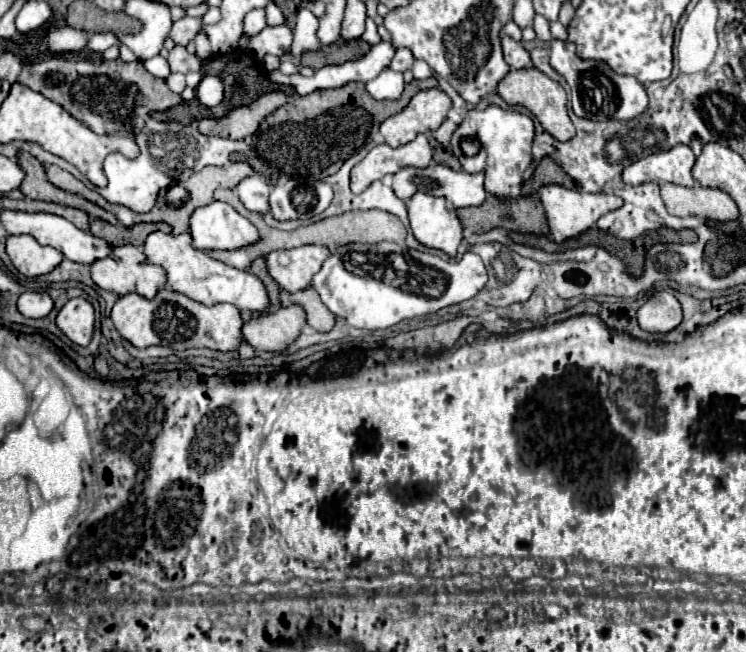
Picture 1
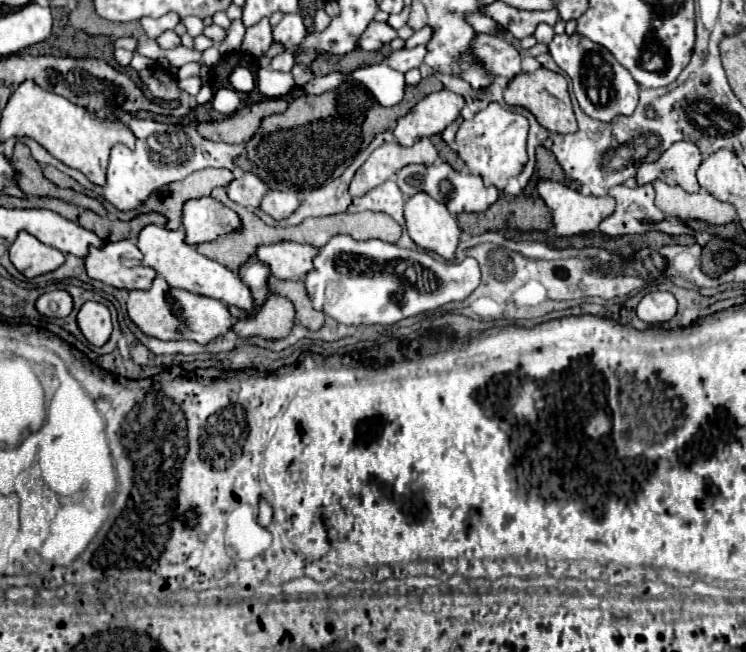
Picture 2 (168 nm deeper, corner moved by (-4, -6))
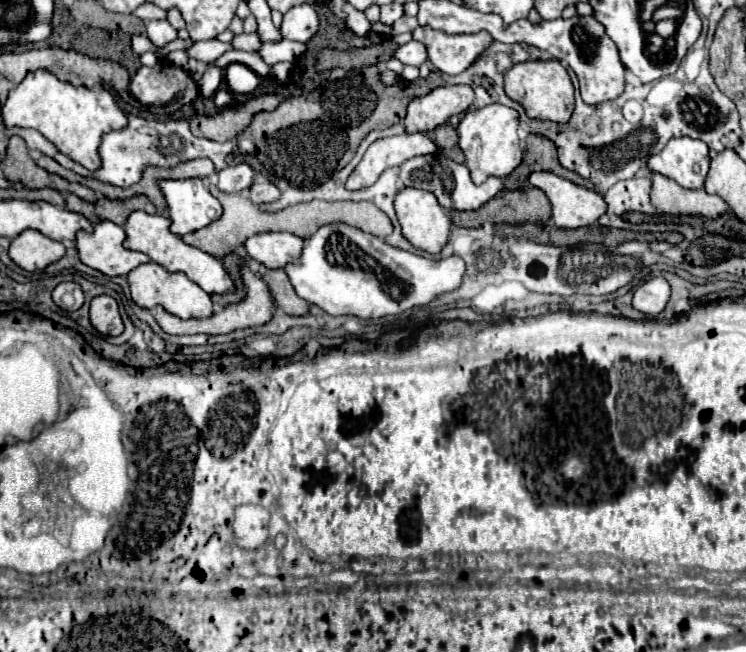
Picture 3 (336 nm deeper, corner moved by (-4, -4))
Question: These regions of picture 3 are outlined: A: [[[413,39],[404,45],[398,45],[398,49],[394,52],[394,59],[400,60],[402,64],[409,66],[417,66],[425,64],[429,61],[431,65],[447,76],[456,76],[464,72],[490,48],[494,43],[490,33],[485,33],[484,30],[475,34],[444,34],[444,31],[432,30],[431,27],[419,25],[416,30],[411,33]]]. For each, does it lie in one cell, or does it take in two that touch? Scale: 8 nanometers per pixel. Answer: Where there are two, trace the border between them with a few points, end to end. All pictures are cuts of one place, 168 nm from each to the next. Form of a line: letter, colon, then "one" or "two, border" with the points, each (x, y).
A: two, border (412, 39), (420, 41), (424, 45), (429, 60)

